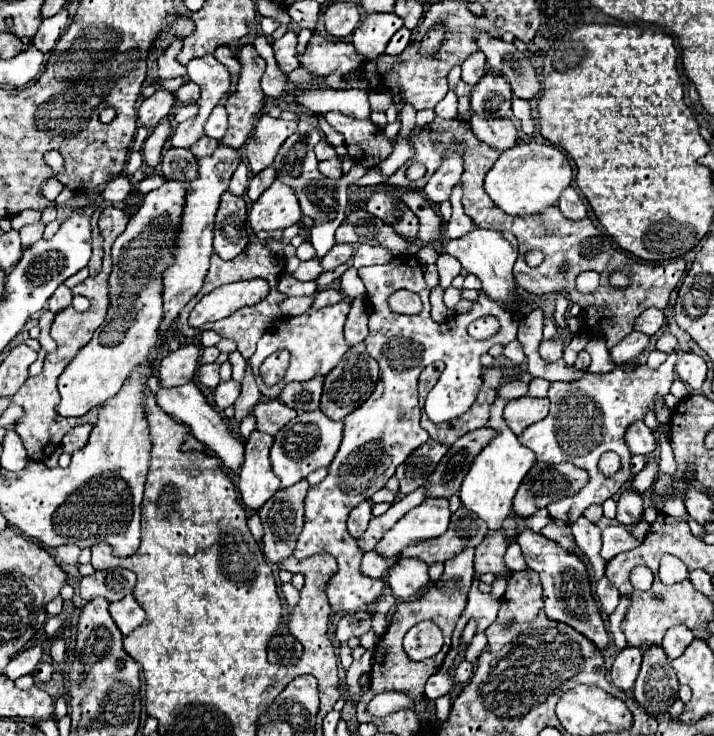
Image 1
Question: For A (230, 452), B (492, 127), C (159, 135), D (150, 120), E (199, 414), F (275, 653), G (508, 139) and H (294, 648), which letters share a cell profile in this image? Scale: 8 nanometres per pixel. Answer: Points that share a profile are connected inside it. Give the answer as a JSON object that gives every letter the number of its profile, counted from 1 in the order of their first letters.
{"A":1,"B":2,"C":3,"D":4,"E":1,"F":5,"G":2,"H":5}

